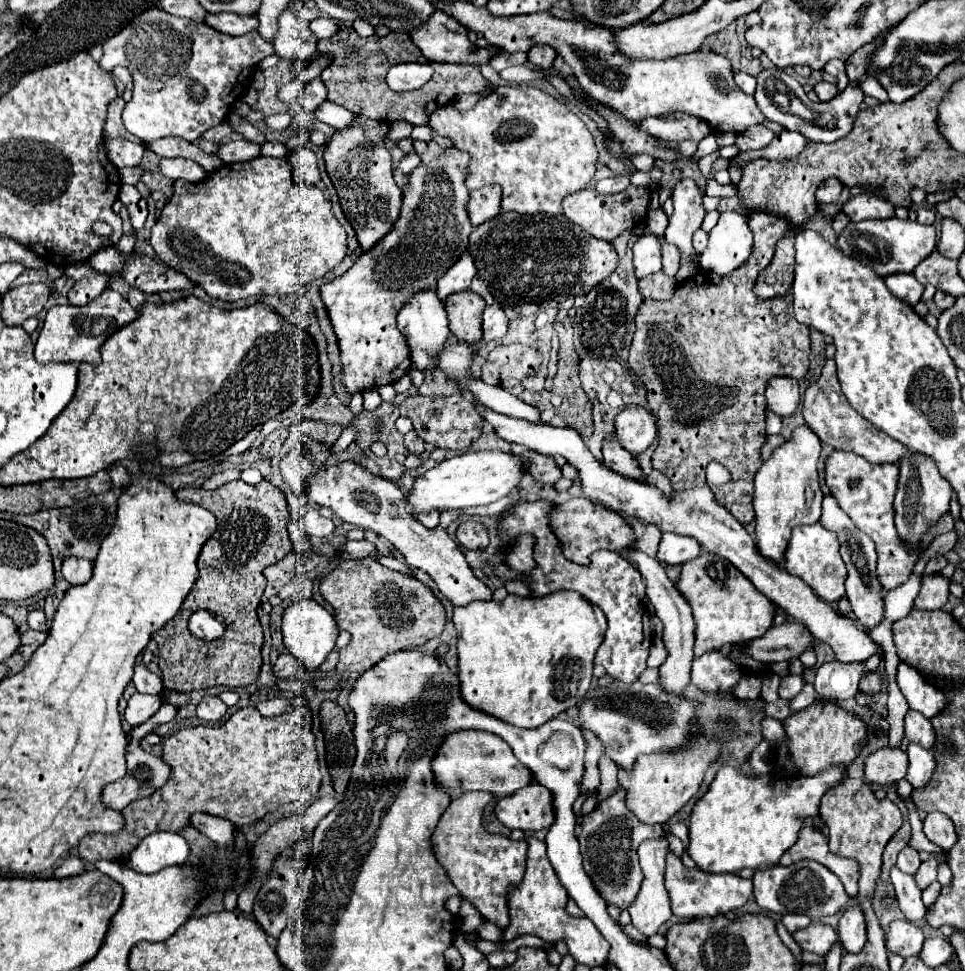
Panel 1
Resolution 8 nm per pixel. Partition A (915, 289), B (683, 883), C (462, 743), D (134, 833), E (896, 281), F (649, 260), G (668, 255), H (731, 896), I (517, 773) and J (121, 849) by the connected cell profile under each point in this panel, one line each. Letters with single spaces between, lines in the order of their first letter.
A E
B H
C I
D J
F
G

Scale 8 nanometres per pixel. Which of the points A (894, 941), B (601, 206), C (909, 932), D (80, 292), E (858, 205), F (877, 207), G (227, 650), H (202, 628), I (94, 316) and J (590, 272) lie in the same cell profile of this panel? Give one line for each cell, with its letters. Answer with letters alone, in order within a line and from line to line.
A C
B
D
E F
G
H
I
J

